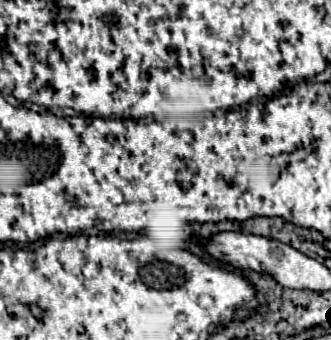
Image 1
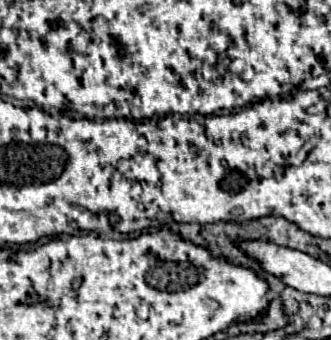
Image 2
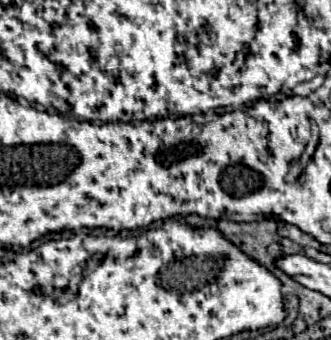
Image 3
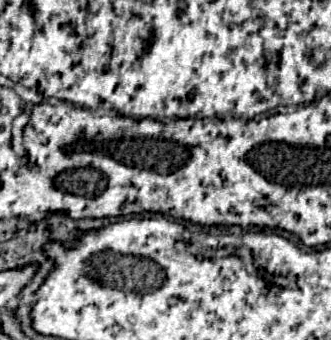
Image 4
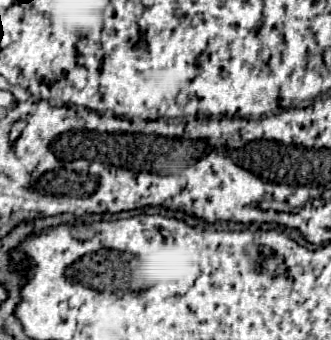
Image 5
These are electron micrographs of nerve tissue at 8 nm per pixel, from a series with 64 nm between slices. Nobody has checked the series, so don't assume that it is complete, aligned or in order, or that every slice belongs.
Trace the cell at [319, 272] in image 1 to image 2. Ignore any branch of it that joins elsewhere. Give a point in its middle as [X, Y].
[296, 269]

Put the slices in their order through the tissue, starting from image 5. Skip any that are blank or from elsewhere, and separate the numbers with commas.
5, 4, 3, 2, 1

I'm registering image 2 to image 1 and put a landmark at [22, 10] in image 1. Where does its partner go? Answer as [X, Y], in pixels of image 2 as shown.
[22, 10]

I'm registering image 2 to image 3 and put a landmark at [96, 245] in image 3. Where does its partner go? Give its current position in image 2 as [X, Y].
[91, 245]

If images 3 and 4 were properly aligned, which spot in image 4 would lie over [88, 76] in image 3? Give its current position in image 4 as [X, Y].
[243, 74]

